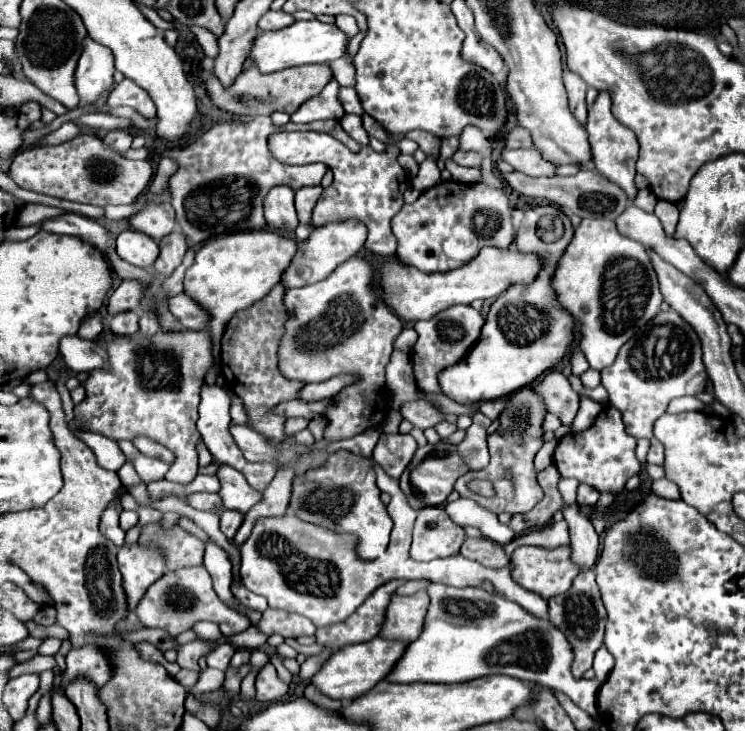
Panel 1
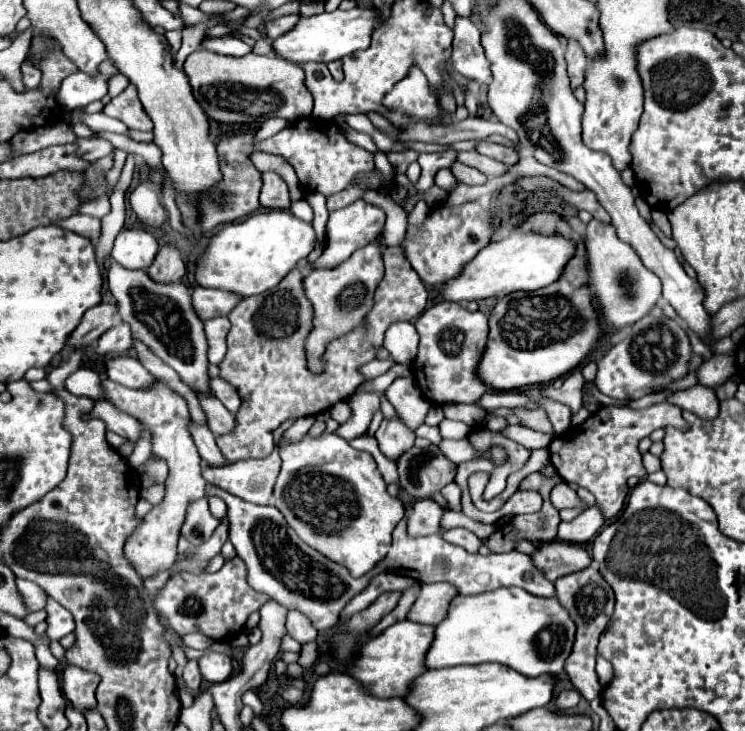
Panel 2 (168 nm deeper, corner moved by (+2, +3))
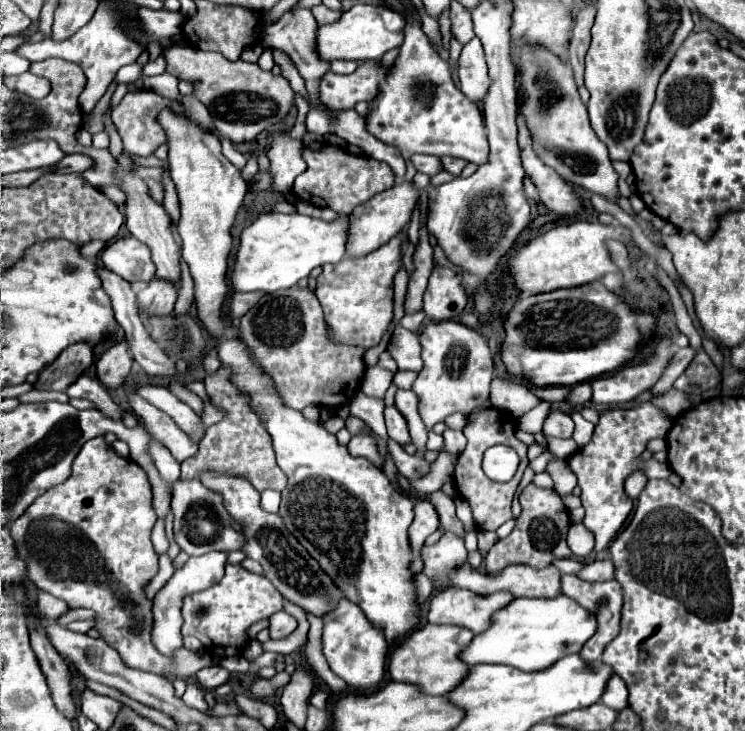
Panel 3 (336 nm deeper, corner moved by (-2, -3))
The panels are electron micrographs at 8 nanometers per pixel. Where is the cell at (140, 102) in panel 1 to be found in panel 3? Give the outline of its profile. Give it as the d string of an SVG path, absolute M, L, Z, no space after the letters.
M137 90L137 92L125 94L125 98L121 100L121 104L111 112L111 118L113 118L113 124L119 130L119 136L123 140L123 148L127 152L149 156L157 146L161 146L161 144L167 142L163 128L155 122L155 114L159 110L163 110L163 108L173 108L175 112L183 112L181 104L163 98L157 92L153 92L153 90Z

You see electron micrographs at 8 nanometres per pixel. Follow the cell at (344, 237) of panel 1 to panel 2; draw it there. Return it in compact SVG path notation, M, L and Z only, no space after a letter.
M357 200L341 210L331 212L327 222L327 246L313 268L335 268L337 264L345 262L345 258L349 258L361 246L377 240L383 234L383 226L385 226L385 212L379 206L367 204L363 200Z

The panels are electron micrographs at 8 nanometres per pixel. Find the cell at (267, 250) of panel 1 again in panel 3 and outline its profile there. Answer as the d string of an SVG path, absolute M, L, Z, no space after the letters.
M263 214L239 236L239 248L235 264L229 274L231 288L237 292L277 292L295 286L301 278L307 278L313 268L323 264L335 264L345 256L347 216L335 222L301 214Z

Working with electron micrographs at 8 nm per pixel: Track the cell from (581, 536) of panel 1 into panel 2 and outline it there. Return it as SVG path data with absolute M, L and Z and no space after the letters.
M559 482L559 484L551 490L551 502L553 502L553 506L555 506L557 510L561 510L561 508L573 508L573 506L581 506L581 508L583 508L579 496L575 494L575 490L571 490L571 488L567 486L567 482Z

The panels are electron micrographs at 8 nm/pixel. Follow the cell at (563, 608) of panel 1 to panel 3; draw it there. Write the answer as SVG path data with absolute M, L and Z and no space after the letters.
M561 576L561 592L569 598L573 598L577 604L581 604L585 610L589 610L595 618L597 618L597 632L585 642L583 650L581 650L581 660L583 662L597 662L597 658L601 658L603 648L607 642L611 642L617 634L619 634L619 620L621 620L621 604L623 604L623 596L621 596L621 586L617 580L607 580L607 582L585 582L579 580L577 576Z

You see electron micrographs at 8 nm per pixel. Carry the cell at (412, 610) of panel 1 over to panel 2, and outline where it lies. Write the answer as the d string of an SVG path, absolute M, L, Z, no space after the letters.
M445 582L423 584L419 598L415 600L407 618L413 622L419 622L419 624L435 626L445 618L449 600L453 600L453 596L459 596L459 592L457 592L457 588L453 588L453 584L445 584Z

